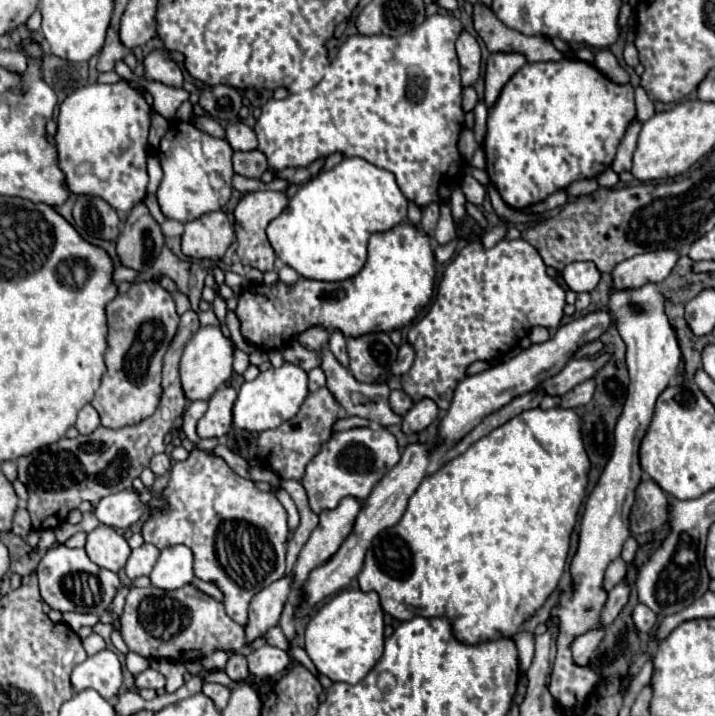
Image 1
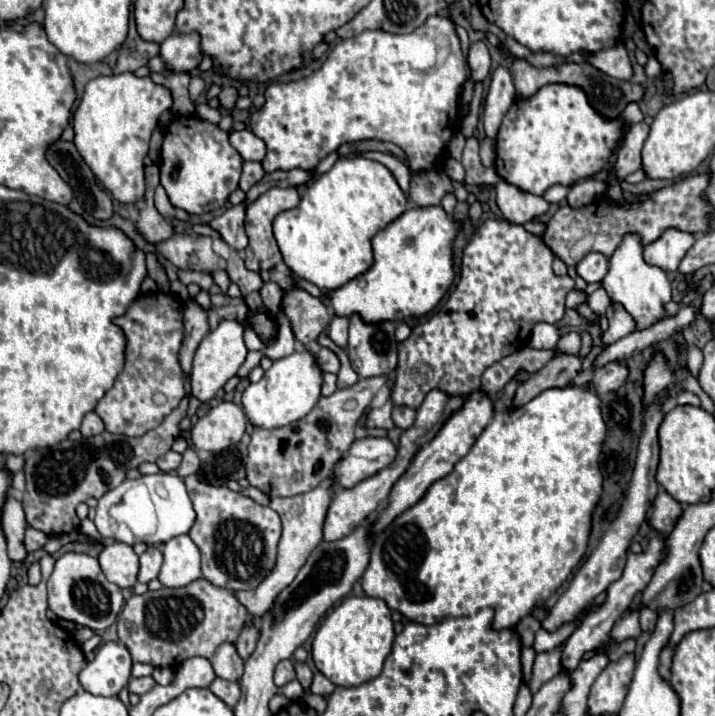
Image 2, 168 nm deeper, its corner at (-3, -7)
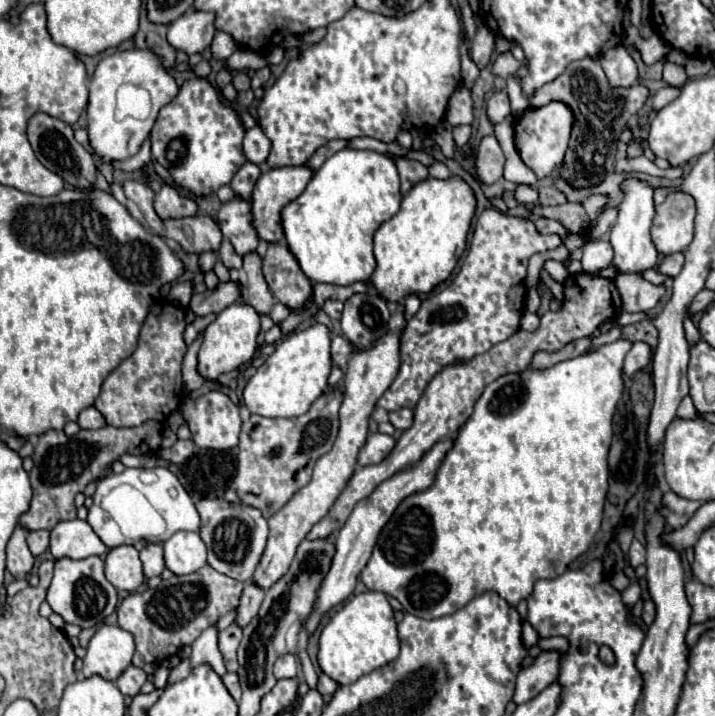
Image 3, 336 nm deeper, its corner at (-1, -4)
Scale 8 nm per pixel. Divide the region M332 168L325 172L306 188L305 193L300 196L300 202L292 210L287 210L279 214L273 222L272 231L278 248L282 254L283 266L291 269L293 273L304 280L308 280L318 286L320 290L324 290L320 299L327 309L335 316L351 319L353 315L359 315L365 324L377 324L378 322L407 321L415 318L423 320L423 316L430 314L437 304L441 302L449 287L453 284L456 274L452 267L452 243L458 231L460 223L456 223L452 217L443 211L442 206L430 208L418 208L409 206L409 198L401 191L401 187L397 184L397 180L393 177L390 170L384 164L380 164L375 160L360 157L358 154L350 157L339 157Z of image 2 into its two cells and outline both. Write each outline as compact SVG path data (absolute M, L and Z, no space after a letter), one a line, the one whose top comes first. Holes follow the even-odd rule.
M339 157L332 168L306 188L300 202L292 210L279 214L273 222L272 231L282 254L283 266L304 280L330 291L364 274L372 266L372 239L393 220L409 209L409 198L401 191L397 180L384 164L360 157Z
M409 206L404 214L373 237L372 266L364 274L356 276L341 288L324 291L320 297L321 302L335 316L351 319L353 315L359 315L365 324L387 321L398 323L398 321L407 321L411 318L423 320L423 316L430 314L441 302L455 279L451 248L460 226L460 223L456 223L443 211L442 206L430 208Z

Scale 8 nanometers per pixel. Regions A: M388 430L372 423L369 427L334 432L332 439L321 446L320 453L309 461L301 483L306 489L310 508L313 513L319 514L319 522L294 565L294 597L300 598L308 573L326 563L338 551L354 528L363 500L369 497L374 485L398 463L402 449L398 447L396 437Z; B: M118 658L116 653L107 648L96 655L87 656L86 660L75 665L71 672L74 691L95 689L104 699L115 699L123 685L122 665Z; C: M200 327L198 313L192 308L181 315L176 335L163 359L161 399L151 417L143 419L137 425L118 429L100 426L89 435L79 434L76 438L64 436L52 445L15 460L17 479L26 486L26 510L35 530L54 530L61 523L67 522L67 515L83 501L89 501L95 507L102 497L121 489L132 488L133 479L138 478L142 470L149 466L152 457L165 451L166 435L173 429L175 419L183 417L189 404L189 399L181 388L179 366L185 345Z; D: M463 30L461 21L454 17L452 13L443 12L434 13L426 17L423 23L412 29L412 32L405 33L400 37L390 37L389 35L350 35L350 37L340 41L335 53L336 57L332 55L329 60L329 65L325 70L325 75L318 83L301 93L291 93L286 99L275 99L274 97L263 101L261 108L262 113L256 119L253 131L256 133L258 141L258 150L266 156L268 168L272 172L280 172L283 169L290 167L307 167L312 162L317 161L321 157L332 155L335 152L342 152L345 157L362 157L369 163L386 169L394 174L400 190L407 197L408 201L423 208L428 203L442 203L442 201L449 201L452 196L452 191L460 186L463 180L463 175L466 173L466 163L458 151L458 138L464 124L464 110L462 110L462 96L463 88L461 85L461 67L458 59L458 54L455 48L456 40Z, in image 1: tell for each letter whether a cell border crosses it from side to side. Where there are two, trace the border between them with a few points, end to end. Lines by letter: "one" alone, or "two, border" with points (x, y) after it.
A: two, border (362, 500), (353, 495), (346, 495), (334, 508), (326, 508), (319, 514)
B: one
C: one
D: one

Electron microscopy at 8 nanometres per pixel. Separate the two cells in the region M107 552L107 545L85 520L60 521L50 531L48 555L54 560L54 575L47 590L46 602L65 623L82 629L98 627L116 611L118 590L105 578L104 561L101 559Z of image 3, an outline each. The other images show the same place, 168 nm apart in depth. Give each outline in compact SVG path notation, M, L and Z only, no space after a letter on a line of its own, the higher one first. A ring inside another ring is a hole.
M72 519L60 521L50 531L48 555L52 560L65 558L80 560L91 555L107 554L108 547L99 539L87 521Z
M98 555L85 559L54 560L54 575L46 594L46 602L56 615L67 624L82 629L98 627L116 611L119 604L118 590L107 581L104 573L104 561Z

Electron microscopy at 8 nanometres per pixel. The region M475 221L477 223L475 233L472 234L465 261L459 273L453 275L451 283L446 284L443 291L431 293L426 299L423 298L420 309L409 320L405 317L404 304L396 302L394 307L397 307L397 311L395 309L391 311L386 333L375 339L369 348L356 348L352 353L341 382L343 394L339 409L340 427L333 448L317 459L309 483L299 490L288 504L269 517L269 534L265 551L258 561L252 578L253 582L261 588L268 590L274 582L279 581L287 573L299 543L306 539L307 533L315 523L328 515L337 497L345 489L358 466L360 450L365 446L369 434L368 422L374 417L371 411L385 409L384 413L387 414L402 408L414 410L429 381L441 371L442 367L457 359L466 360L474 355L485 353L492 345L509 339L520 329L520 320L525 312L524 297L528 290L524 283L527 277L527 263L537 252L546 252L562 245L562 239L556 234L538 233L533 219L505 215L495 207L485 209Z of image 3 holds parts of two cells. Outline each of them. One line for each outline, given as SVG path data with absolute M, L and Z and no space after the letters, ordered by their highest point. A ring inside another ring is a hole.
M495 207L485 209L475 221L477 223L475 233L472 234L471 243L459 273L453 275L451 283L446 284L443 291L431 293L426 299L423 298L420 309L407 320L407 325L400 336L399 373L376 404L377 410L385 409L385 414L402 408L414 410L429 381L441 371L442 367L457 359L466 360L474 355L485 353L492 345L501 343L515 334L520 329L520 320L525 312L524 297L528 289L524 282L529 259L537 252L546 252L562 245L559 235L538 233L533 219L505 215Z
M396 302L394 307L397 307L397 311L391 311L386 333L375 339L369 348L356 348L346 365L344 379L341 382L343 394L339 409L340 427L333 448L317 459L309 483L299 490L288 504L269 517L265 551L252 578L253 582L265 590L287 573L299 543L306 539L307 533L315 523L328 515L358 466L358 455L365 446L369 434L368 422L374 417L371 411L377 411L378 399L384 396L385 391L393 384L401 366L400 336L407 325L407 319L402 302Z

